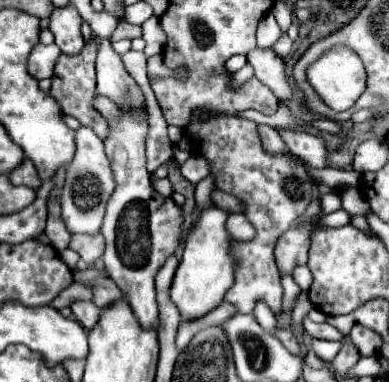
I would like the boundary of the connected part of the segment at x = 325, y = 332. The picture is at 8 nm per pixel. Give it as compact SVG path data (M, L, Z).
M309 318L303 320L303 328L313 336L313 338L319 338L319 340L343 340L343 334L339 334L339 330L335 330L333 326L329 324L315 324L311 322Z

